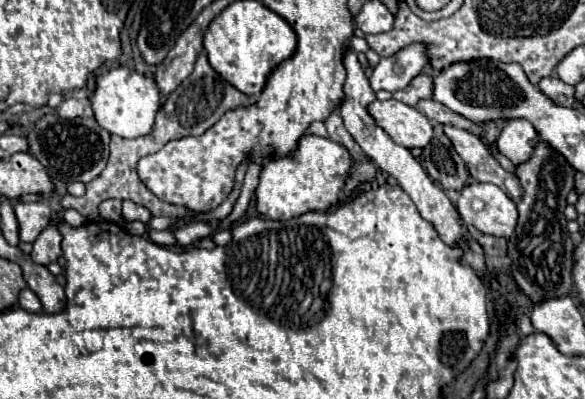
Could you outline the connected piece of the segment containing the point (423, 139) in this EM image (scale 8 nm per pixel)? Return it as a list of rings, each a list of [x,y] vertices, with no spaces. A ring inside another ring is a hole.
[[[374,101],[368,107],[368,113],[376,119],[376,123],[392,137],[394,143],[412,149],[426,147],[432,141],[432,125],[424,113],[416,107],[410,107],[402,101]]]

